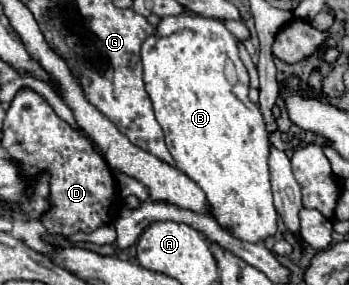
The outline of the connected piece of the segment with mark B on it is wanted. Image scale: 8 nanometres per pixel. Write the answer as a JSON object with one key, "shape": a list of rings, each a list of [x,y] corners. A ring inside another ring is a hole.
{"shape":[[[164,16],[156,32],[142,44],[144,86],[152,100],[156,120],[164,130],[168,152],[176,168],[192,178],[206,194],[212,216],[220,226],[228,228],[236,238],[246,242],[260,242],[276,234],[278,214],[272,204],[270,172],[268,172],[268,134],[258,110],[248,98],[248,70],[242,64],[236,48],[236,38],[218,20],[204,16]]]}

